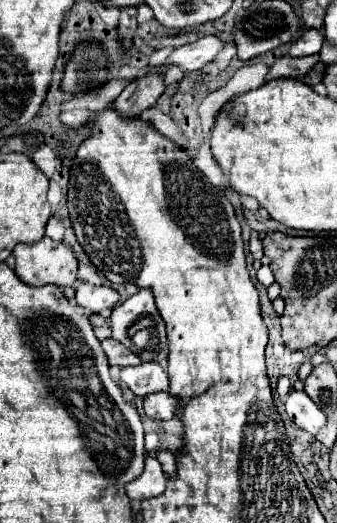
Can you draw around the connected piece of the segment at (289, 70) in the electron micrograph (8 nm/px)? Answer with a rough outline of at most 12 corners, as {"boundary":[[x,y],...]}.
{"boundary":[[318,55],[306,59],[280,57],[268,73],[276,77],[304,79],[320,61]]}

